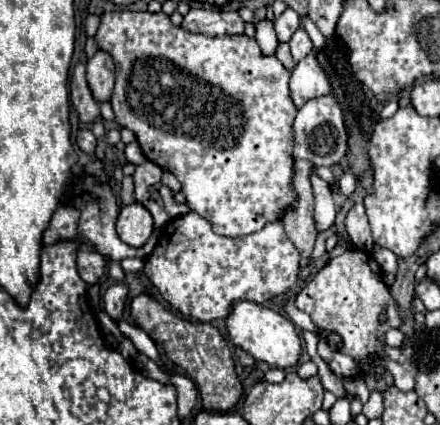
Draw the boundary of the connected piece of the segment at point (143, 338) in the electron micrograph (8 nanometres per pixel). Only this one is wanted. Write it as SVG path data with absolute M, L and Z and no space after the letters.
M118 321L118 327L120 327L122 335L124 335L124 337L128 337L128 339L136 345L136 349L138 349L140 353L144 353L144 355L148 355L150 359L154 359L156 363L160 363L158 349L156 349L154 341L152 341L152 339L150 339L142 329L140 329L140 327L130 325L130 323L126 323L126 321Z

